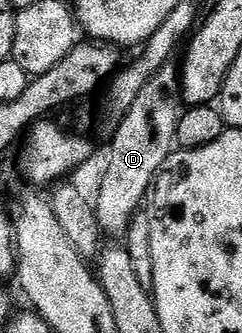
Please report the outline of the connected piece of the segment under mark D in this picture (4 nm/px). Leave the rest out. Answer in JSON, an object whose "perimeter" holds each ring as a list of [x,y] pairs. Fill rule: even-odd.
{"perimeter":[[[168,62],[145,84],[136,101],[126,112],[115,132],[104,158],[104,170],[98,184],[94,207],[101,233],[120,238],[143,205],[154,176],[175,151],[176,126],[182,113],[181,71]]]}

